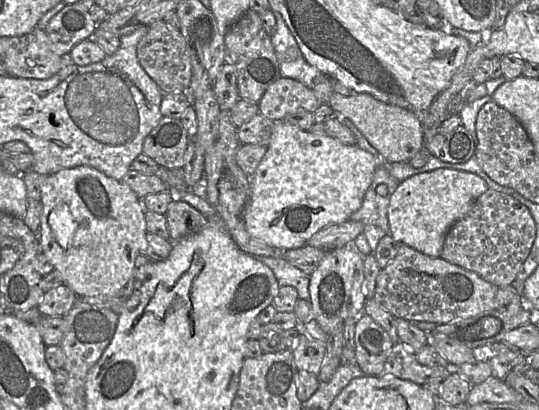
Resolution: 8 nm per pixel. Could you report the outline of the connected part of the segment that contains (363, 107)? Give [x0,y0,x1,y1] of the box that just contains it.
[329,91,424,162]

